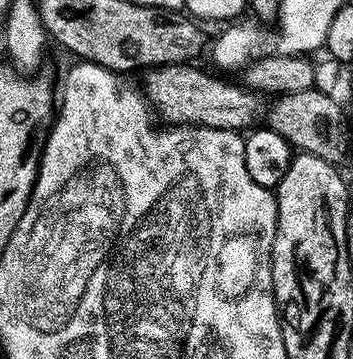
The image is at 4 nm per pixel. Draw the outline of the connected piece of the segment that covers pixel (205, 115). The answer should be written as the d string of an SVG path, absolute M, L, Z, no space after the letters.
M162 65L159 69L154 69L148 74L149 77L149 89L147 88L147 97L150 102L159 110L163 116L169 120L168 124L173 127L200 127L202 129L232 129L234 131L253 131L262 124L263 118L267 113L267 105L264 105L262 94L254 93L252 89L246 89L240 84L227 85L225 82L220 81L217 77L212 77L209 73L204 73L201 69L193 69L197 67L190 67L189 65Z

